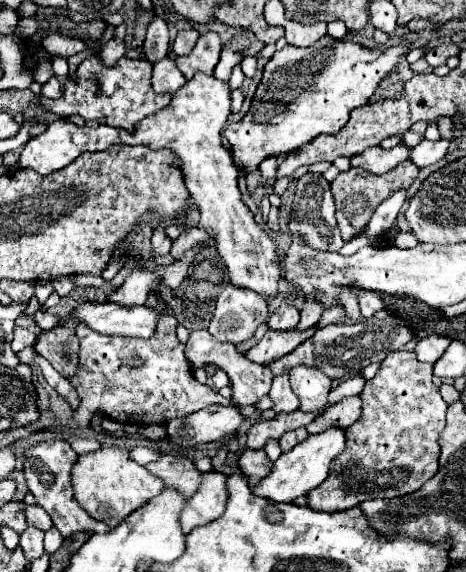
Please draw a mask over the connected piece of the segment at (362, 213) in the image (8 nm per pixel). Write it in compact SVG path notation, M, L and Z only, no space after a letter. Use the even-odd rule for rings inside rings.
M402 162L394 170L390 170L388 174L382 174L382 176L374 176L360 168L350 168L348 172L338 174L338 178L332 182L332 194L336 200L336 218L338 218L338 228L342 230L342 240L348 242L348 240L356 238L366 228L376 206L380 202L384 202L386 198L390 198L396 190L406 190L414 182L418 172L420 170L412 162Z

